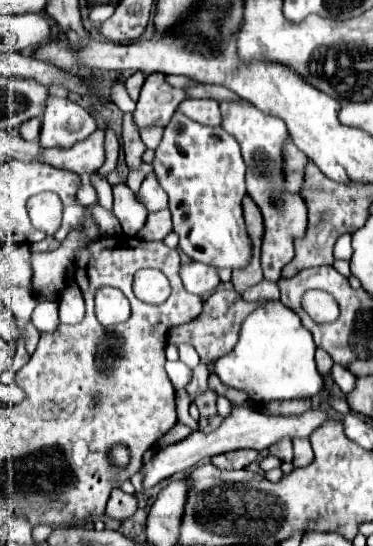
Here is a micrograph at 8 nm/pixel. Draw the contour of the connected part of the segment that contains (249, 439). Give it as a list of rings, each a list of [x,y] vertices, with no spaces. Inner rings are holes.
[[[231,406],[231,414],[223,420],[223,424],[215,432],[211,432],[211,434],[193,432],[185,440],[155,452],[155,456],[143,466],[145,468],[143,488],[149,490],[155,484],[159,484],[161,480],[165,480],[177,472],[191,470],[191,466],[195,466],[201,458],[211,458],[211,456],[225,454],[225,452],[239,450],[239,448],[253,448],[253,450],[261,452],[261,450],[267,450],[271,444],[277,444],[283,436],[291,438],[291,440],[293,438],[309,438],[319,426],[323,426],[329,420],[331,420],[329,414],[321,412],[321,410],[307,410],[301,416],[265,416],[257,410],[251,410],[249,406]]]

